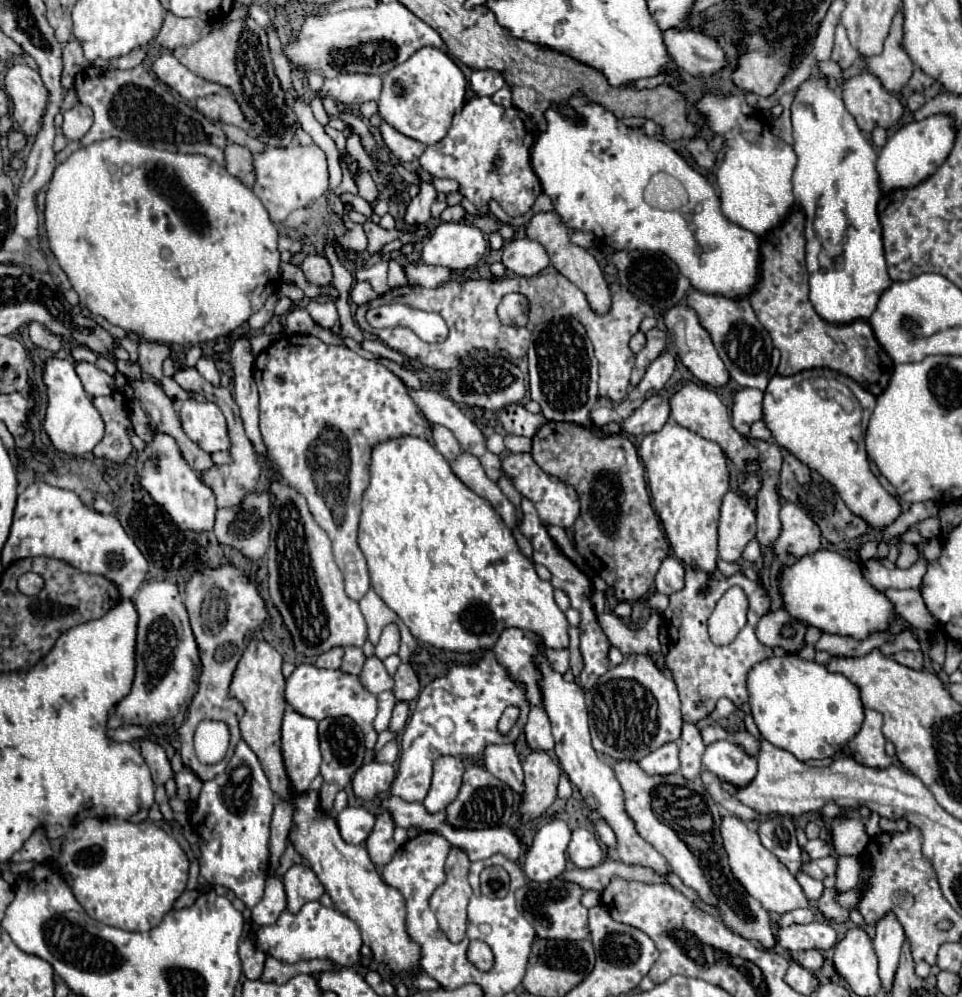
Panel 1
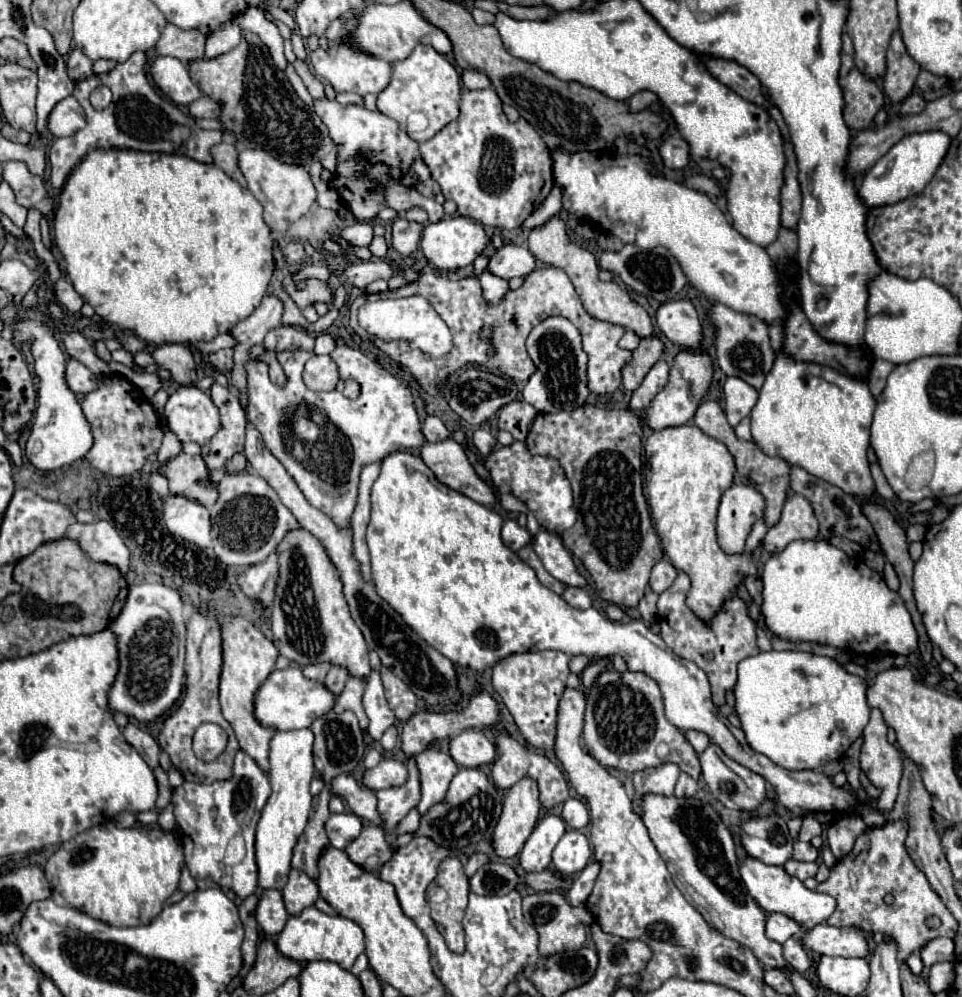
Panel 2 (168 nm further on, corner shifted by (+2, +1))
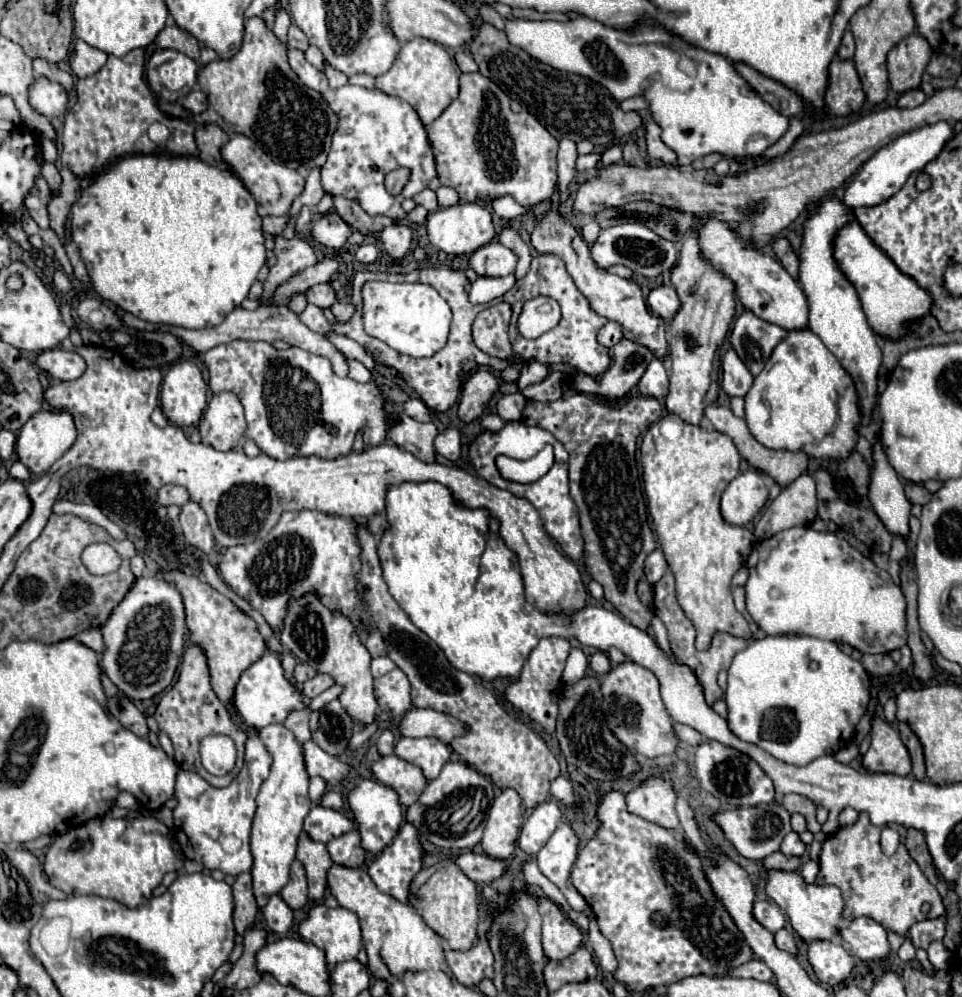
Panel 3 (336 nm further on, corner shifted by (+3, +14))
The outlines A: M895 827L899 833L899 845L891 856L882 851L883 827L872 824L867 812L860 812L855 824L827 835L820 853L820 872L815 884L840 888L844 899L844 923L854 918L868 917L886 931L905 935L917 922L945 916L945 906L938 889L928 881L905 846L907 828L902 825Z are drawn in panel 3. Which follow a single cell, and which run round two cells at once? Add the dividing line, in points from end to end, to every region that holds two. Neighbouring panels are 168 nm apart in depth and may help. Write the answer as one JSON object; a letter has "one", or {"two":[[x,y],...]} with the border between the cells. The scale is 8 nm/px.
{"A":"one"}

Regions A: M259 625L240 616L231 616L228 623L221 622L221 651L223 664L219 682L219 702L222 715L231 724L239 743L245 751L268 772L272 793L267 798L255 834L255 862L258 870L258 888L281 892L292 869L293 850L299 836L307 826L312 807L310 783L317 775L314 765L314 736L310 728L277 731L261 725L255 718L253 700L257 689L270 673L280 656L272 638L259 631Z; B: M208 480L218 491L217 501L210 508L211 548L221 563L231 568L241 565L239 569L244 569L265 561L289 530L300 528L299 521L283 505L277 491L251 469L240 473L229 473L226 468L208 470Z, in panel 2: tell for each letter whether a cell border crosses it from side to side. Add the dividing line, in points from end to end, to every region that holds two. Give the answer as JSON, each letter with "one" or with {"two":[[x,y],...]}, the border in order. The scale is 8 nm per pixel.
{"A":{"two":[[275,732],[268,746],[268,771]]},"B":"one"}

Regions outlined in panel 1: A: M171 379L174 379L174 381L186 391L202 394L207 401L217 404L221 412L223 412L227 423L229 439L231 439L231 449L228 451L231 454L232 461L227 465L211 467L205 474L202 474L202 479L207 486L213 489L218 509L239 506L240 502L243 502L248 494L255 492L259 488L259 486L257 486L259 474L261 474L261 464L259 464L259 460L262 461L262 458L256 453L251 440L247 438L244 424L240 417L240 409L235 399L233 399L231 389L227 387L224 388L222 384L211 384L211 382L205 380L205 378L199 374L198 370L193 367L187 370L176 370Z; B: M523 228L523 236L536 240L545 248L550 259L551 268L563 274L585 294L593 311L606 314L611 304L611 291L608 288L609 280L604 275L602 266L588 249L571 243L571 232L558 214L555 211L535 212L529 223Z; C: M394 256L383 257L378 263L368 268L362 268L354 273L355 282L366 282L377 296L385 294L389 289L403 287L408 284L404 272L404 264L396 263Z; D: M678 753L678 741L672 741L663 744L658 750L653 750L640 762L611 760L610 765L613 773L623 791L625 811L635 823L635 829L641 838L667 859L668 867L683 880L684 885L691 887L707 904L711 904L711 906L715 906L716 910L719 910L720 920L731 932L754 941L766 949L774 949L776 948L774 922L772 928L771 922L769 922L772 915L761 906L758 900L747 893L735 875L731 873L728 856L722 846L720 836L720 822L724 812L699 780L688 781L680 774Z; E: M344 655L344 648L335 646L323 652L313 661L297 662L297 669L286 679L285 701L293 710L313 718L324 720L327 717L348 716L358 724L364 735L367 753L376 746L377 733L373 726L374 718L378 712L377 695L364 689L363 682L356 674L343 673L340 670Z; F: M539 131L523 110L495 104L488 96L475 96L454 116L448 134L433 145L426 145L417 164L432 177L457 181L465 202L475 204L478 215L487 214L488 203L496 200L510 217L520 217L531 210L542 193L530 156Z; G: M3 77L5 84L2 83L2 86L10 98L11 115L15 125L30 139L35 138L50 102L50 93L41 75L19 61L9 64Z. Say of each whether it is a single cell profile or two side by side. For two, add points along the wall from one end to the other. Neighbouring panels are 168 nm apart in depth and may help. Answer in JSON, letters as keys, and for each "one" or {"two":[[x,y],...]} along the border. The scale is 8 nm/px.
{"A":"one","B":"one","C":{"two":[[389,257],[386,282],[390,288]]},"D":{"two":[[638,762],[650,774],[666,774],[678,771]]},"E":{"two":[[312,662],[319,667],[339,669]]},"F":"one","G":"one"}

